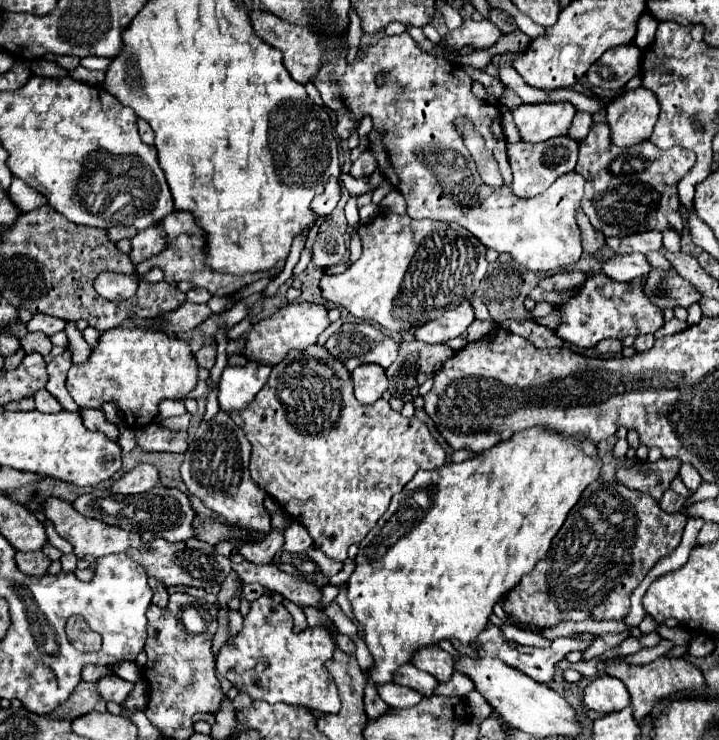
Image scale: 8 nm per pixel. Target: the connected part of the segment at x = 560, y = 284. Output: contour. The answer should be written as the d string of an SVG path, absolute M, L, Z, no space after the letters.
M565 271L565 273L557 273L551 277L545 277L539 287L543 291L559 291L559 289L567 289L567 287L575 287L581 285L587 279L587 275L583 271Z

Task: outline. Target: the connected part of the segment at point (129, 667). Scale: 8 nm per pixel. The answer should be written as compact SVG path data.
M129 661L117 663L113 667L113 673L119 675L121 679L125 679L125 681L131 681L131 683L137 683L139 681L139 667L135 663L129 663Z

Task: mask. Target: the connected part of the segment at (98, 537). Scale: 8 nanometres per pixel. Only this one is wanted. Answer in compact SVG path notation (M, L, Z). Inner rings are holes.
M49 497L45 501L45 511L43 511L45 519L53 523L55 531L67 539L71 545L73 545L73 553L77 557L85 557L85 555L93 555L93 557L103 557L103 555L111 555L111 553L121 553L129 547L143 547L141 539L137 533L131 533L131 531L123 531L115 525L107 525L107 523L101 523L101 521L95 521L95 519L89 519L85 515L81 515L75 507L71 507L69 501L63 501L63 499L57 499L57 497Z

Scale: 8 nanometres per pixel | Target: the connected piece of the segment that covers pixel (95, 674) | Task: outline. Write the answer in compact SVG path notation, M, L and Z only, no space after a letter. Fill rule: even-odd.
M86 665L82 672L81 678L85 682L96 682L101 677L110 674L111 670L108 666L100 666L100 665Z

